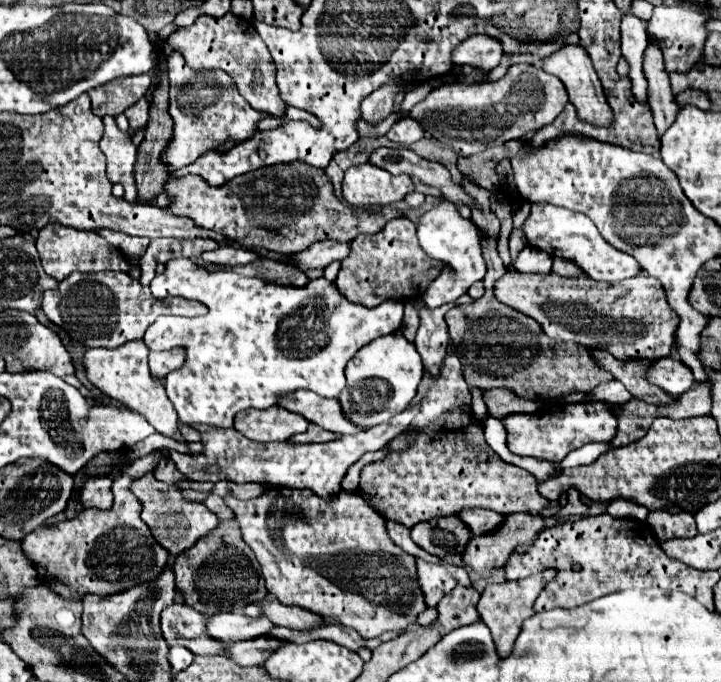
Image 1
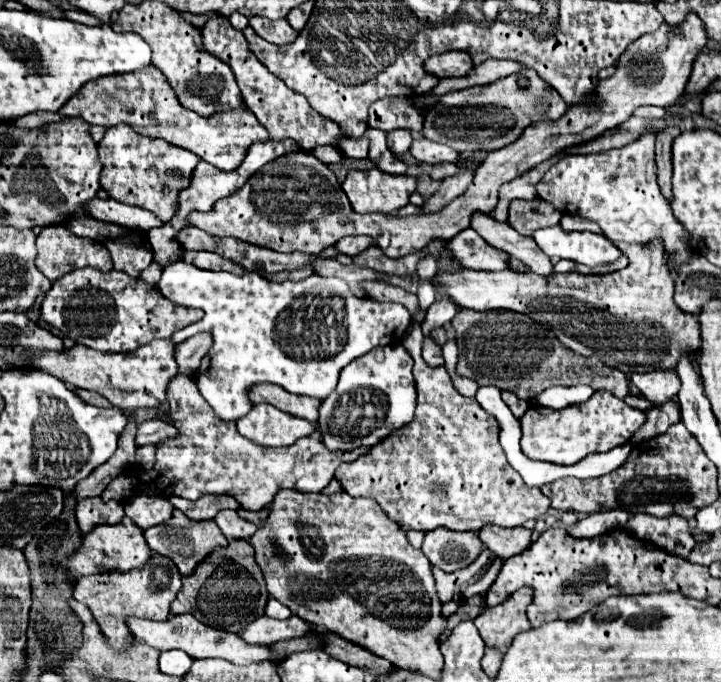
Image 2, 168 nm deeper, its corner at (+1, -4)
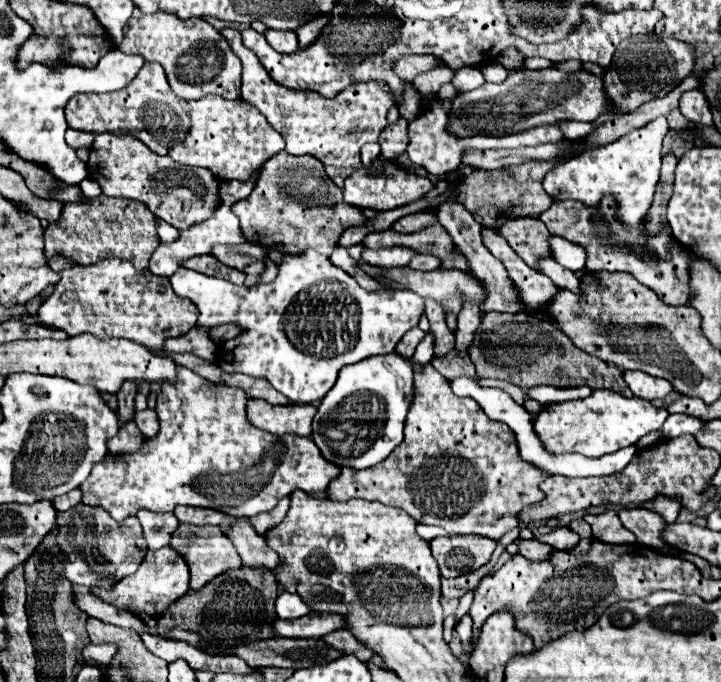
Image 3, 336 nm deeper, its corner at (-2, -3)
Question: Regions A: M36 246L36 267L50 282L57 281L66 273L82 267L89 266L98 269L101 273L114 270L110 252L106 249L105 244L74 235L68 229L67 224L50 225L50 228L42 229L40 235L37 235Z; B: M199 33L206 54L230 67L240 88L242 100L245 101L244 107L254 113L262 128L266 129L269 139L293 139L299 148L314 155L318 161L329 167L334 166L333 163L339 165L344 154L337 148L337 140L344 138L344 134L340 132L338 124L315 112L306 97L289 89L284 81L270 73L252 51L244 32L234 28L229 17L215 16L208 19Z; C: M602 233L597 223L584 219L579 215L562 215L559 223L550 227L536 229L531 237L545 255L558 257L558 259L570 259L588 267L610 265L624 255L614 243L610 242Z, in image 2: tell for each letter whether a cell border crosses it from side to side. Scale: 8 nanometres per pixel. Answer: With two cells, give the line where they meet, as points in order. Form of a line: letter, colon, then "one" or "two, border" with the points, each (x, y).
A: one
B: two, border (336, 146), (323, 144), (315, 146), (308, 151)
C: two, border (559, 221), (559, 224), (565, 230), (589, 230), (599, 232), (602, 235)

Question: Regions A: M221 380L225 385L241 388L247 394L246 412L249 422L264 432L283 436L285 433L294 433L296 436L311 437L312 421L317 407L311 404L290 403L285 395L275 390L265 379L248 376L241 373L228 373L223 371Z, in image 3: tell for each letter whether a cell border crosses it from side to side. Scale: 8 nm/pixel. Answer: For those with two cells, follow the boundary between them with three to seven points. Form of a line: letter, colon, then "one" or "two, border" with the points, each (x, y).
A: two, border (248, 399), (254, 397), (274, 404), (289, 403)

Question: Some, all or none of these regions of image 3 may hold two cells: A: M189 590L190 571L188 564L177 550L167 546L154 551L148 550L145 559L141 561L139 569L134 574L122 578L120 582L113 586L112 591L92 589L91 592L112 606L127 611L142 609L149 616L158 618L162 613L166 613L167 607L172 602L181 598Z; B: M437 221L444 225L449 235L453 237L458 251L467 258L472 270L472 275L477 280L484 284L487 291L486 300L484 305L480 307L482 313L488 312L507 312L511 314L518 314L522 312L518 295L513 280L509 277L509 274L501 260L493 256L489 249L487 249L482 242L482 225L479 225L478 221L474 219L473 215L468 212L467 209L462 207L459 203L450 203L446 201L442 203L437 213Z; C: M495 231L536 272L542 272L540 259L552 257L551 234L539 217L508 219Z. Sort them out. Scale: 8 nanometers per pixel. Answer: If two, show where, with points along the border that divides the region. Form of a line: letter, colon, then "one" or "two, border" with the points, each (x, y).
A: one
B: one
C: one

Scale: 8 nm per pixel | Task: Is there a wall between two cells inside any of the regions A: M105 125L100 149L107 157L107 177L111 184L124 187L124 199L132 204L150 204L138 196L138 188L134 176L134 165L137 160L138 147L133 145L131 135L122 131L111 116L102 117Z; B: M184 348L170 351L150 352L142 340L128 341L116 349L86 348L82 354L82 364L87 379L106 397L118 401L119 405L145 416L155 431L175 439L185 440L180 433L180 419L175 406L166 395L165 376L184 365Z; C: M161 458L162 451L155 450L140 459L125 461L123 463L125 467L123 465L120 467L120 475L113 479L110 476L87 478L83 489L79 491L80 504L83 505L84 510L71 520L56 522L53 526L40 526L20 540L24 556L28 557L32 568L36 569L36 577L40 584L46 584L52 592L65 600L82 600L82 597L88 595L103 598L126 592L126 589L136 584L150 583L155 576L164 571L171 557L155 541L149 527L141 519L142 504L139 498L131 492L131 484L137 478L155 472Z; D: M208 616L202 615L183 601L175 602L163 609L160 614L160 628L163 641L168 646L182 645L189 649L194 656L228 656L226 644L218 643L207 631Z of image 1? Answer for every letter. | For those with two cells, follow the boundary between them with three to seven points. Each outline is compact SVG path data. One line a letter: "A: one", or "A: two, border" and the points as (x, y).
A: one
B: two, border (149, 351), (147, 353), (147, 364), (151, 375), (163, 381)
C: two, border (112, 479), (111, 507), (84, 509)
D: one

